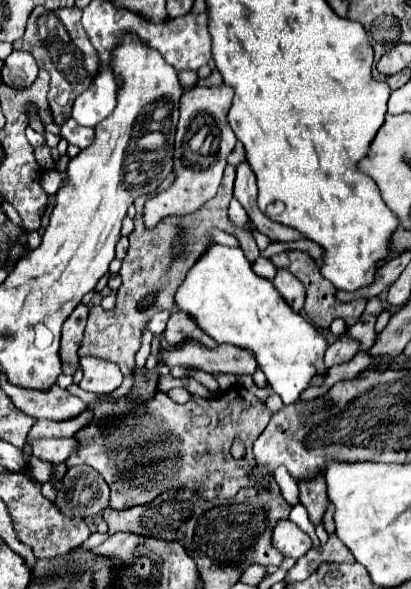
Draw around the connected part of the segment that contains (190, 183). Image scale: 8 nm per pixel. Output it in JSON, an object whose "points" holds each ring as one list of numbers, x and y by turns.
{"points":[[225,83,219,87,195,87,193,91,183,93,181,97,181,117,177,125,175,135,175,183,149,199,143,207,143,219,145,227,153,229,161,219,171,215,189,215,197,211,203,203,213,199,213,195,219,189,223,169,227,165,227,155,233,151,237,139,235,133,227,121,227,111,231,107,233,89,229,89]]}

